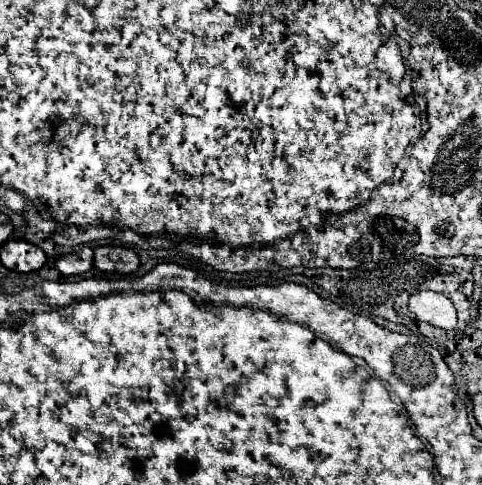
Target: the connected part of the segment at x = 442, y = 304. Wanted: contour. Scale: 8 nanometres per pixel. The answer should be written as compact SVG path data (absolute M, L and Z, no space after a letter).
M419 291L409 299L409 309L425 323L441 329L455 329L457 313L453 303L435 291Z

